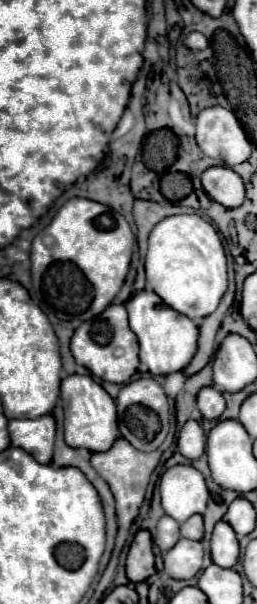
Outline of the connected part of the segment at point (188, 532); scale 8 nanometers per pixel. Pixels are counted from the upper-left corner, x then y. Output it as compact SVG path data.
M192 515L188 521L184 521L180 525L180 535L186 539L196 539L200 541L204 535L204 527L202 527L202 515Z

